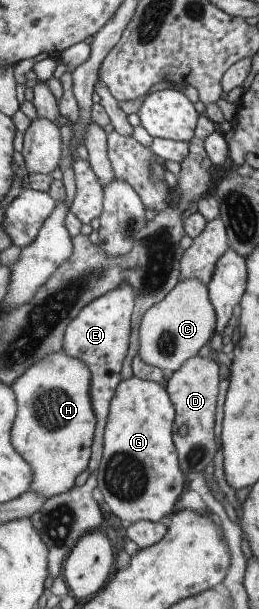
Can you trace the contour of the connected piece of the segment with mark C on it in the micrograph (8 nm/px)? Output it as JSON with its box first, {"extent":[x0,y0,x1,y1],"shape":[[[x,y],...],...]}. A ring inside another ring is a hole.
{"extent":[138,279,216,374],"shape":[[[200,279],[178,282],[158,304],[144,313],[139,328],[138,356],[167,374],[176,372],[189,358],[196,357],[216,332],[216,315],[210,299],[208,287]]]}

